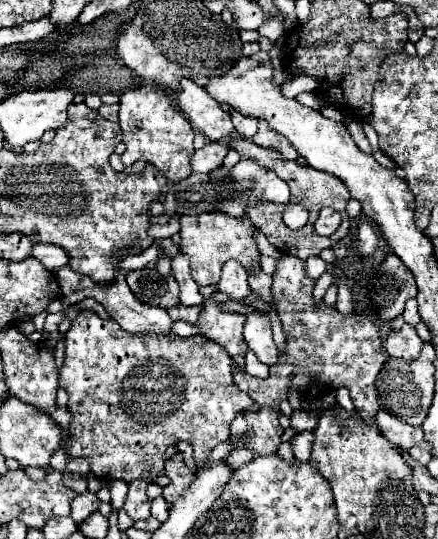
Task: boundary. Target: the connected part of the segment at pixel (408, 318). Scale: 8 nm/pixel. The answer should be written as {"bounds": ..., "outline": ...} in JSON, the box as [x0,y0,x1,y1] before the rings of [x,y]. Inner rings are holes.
{"bounds":[403,300,421,326],"outline":[[[409,300],[409,302],[407,302],[405,312],[403,312],[403,318],[405,318],[405,322],[411,324],[411,326],[415,326],[415,324],[421,322],[419,312],[417,312],[417,300]]]}

